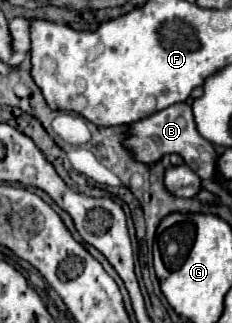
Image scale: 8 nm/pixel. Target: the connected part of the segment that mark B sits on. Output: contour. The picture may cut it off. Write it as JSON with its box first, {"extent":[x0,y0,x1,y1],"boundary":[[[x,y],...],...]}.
{"extent":[124,103,216,179],"boundary":[[[176,103],[170,105],[150,117],[144,117],[140,121],[136,121],[134,125],[128,127],[128,135],[124,139],[124,147],[134,155],[134,159],[138,163],[144,163],[148,167],[154,167],[158,161],[162,161],[164,155],[172,155],[178,153],[182,155],[182,159],[186,161],[186,165],[200,175],[200,179],[216,179],[216,151],[212,147],[210,141],[206,141],[196,125],[194,125],[194,117],[192,117],[192,109],[188,103]]]}

